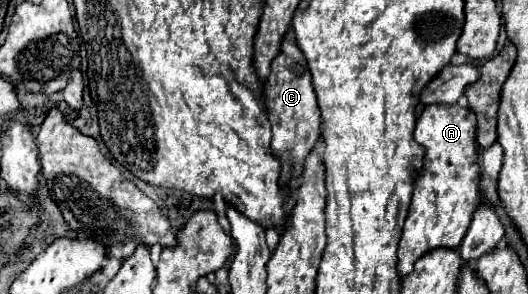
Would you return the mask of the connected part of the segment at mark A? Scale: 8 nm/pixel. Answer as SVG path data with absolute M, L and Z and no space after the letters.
M470 63L464 65L448 65L438 77L422 91L420 101L428 105L418 117L418 125L414 131L414 139L426 149L424 169L414 183L410 213L404 223L402 241L398 247L398 271L400 275L408 275L424 253L436 247L460 247L468 223L472 221L476 205L482 203L480 192L480 167L476 144L477 120L472 109L452 105L464 95L464 89L480 79L480 69Z

